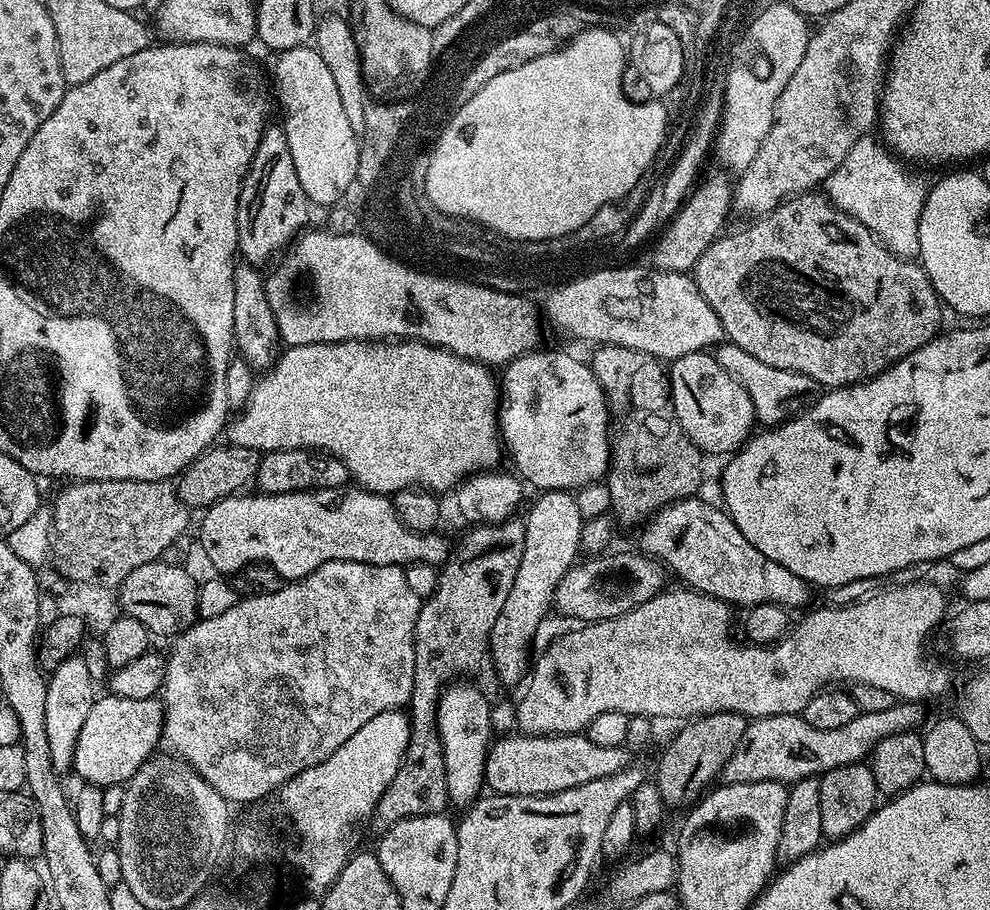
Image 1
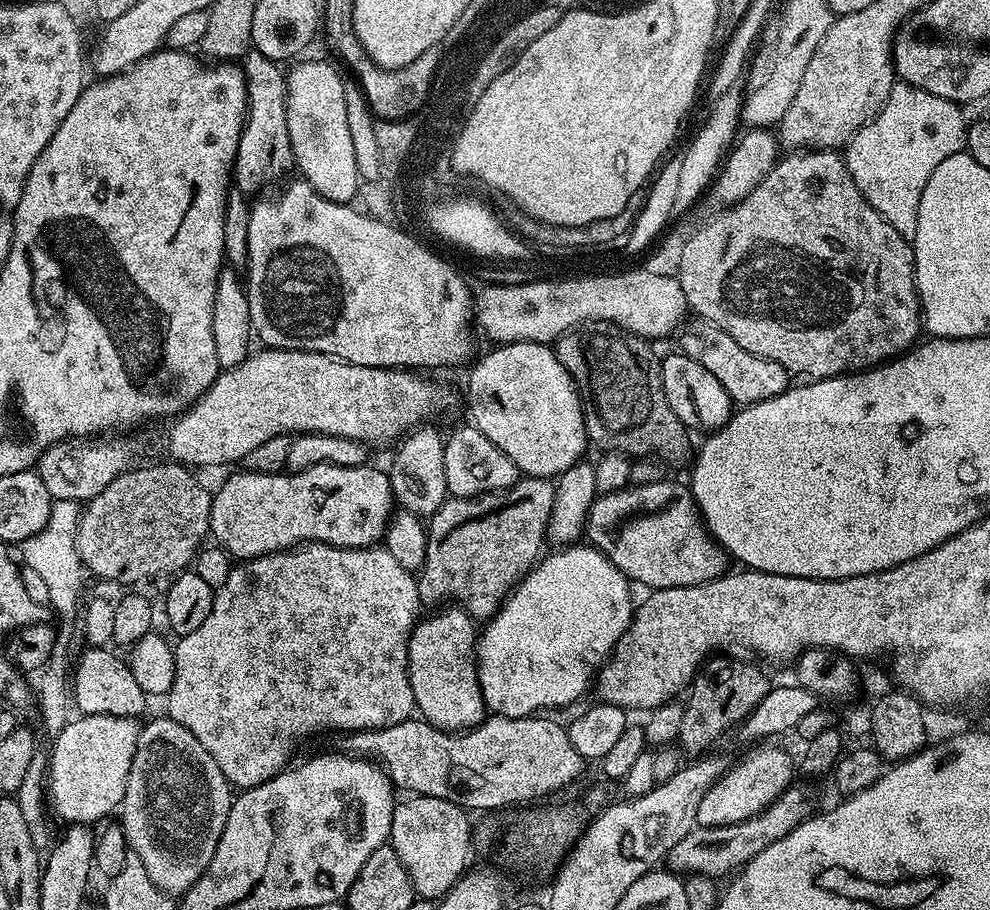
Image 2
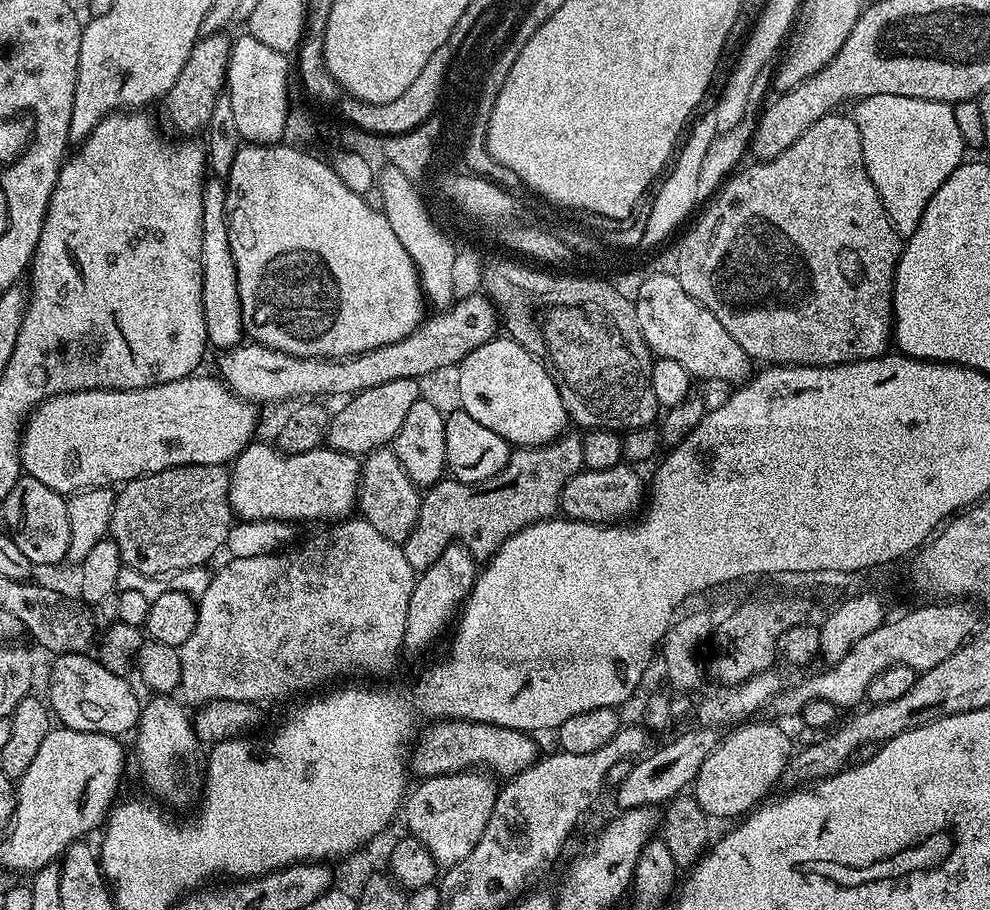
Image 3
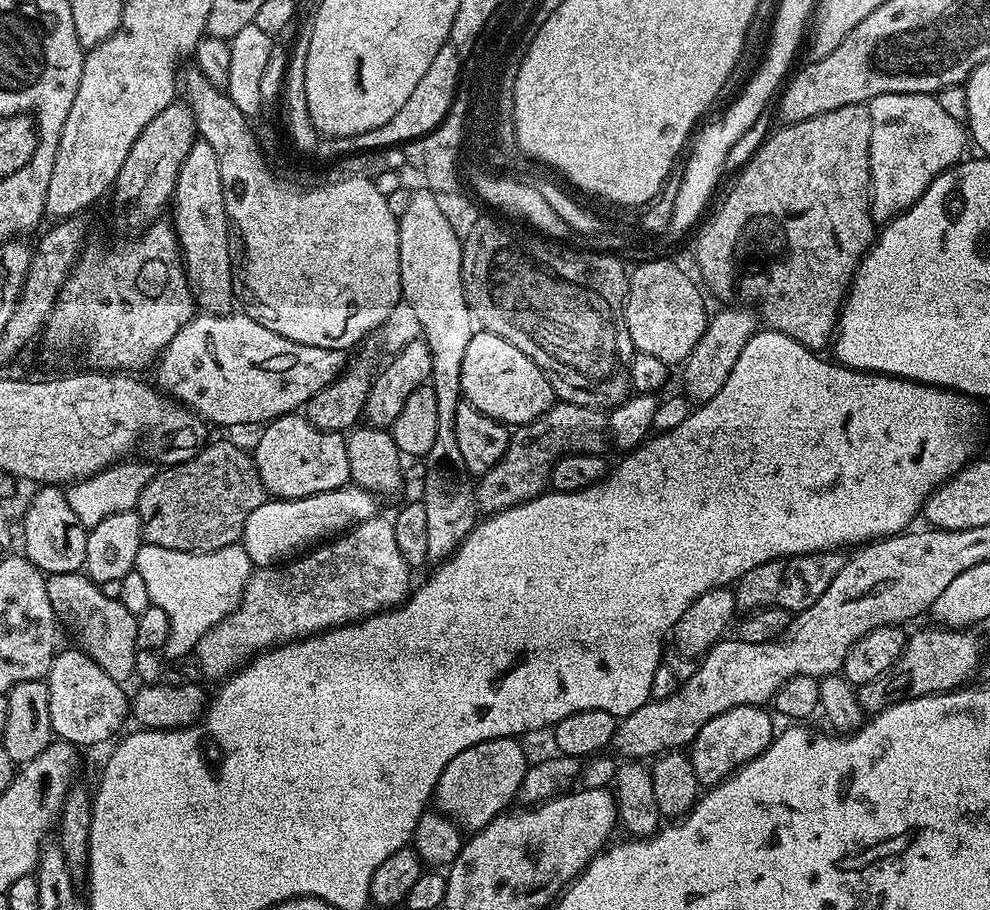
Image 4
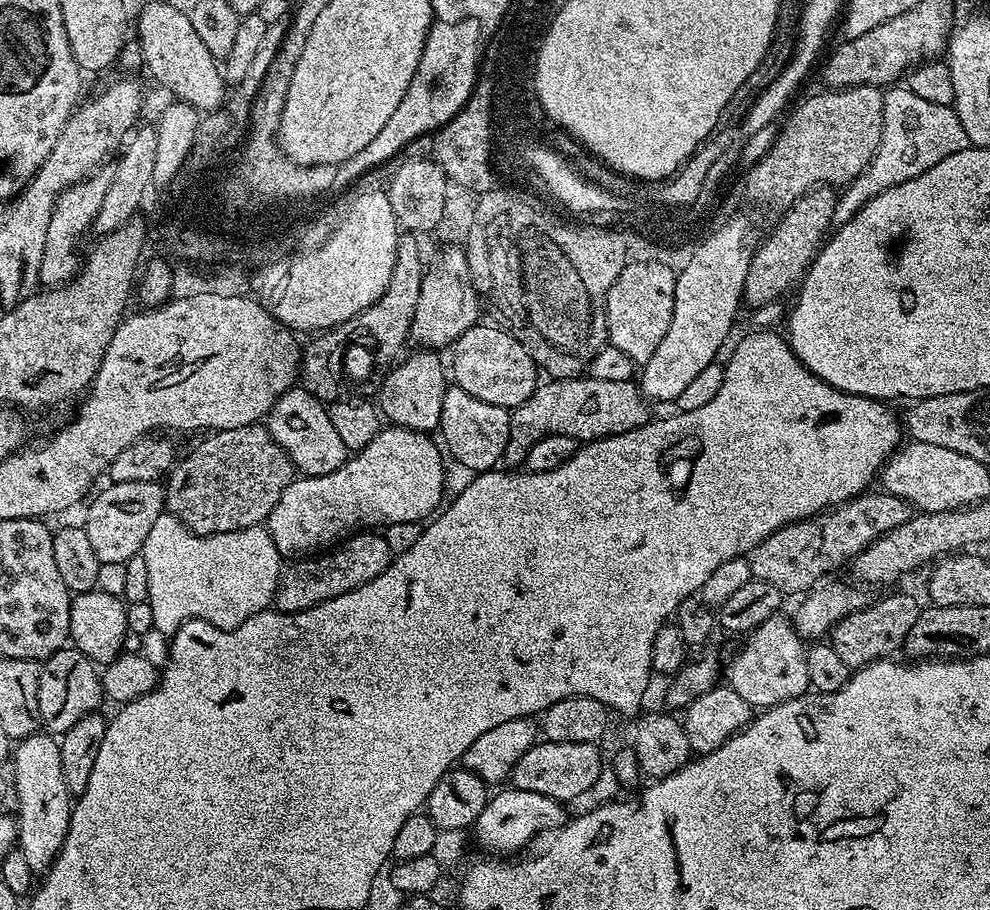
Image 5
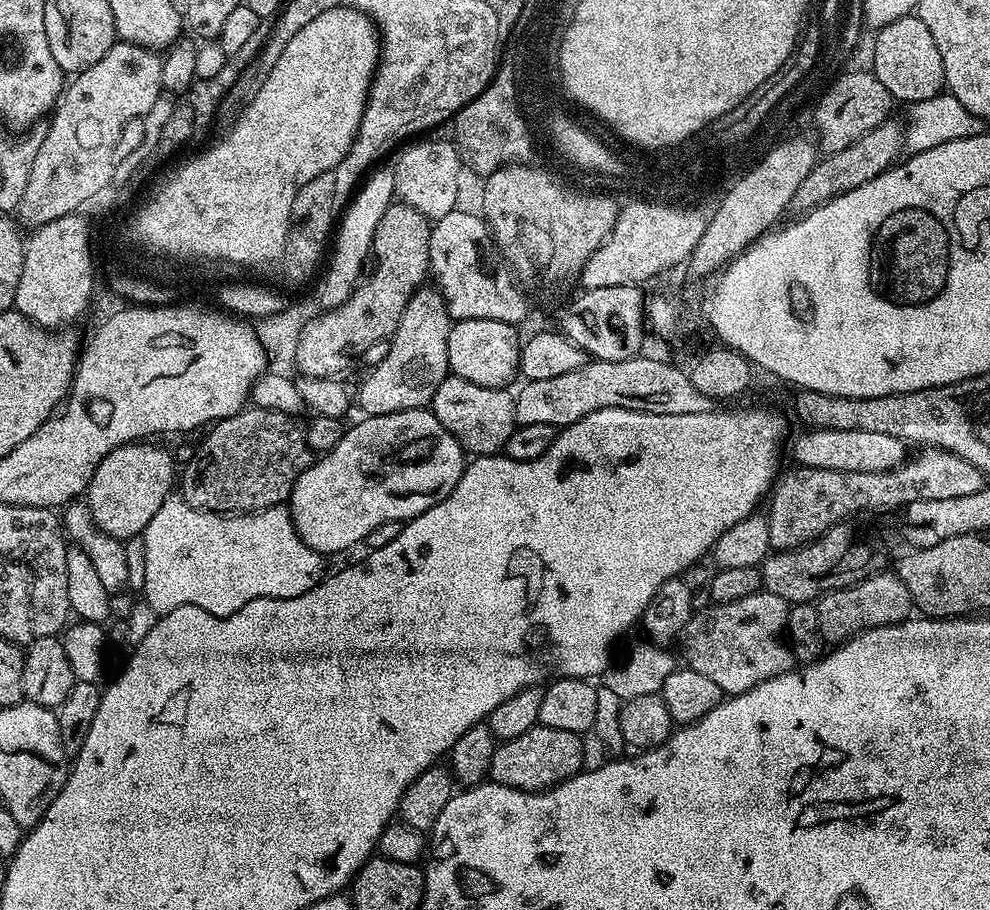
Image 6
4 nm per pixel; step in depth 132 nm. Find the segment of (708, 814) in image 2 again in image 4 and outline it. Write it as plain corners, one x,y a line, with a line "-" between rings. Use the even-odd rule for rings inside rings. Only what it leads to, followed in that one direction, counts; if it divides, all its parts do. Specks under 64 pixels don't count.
754,704
734,706
718,714
718,718
710,718
710,722
706,722
702,730
698,730
690,745
690,755
694,774
698,774
700,785
711,786
722,783
730,773
767,750
774,738
773,713
771,711
768,713
768,710
767,707

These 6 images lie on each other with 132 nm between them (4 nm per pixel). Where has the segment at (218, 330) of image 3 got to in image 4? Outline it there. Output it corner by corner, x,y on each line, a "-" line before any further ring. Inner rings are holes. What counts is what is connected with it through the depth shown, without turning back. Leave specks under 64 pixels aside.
201,139
193,144
178,170
176,191
172,193
171,203
170,223
176,230
180,255
184,257
184,273
192,292
193,305
209,316
223,316
233,311
236,291
232,281
234,260
232,264
232,252
228,249
230,217
224,204
222,174
214,146

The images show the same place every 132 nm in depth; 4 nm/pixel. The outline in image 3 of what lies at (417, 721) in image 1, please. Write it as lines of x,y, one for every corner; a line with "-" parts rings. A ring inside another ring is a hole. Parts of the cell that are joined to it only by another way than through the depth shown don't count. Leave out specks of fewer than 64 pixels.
565,434
536,448
517,447
494,478
477,484
445,478
432,485
423,493
418,522
414,522
410,538
402,545
412,571
417,574
426,571
442,550
454,543
466,546
475,561
487,562
515,532
555,517
562,486
584,468
582,444
579,435

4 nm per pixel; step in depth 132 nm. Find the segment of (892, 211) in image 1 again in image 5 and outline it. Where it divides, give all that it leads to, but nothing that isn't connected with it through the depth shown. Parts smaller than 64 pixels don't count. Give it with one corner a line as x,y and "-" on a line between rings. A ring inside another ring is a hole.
892,86
884,92
884,121
882,122
882,138
878,142
878,150
872,155
872,161
839,193
836,201
835,223
844,224
870,198
890,190
890,186
898,186
902,182
910,182
910,178
918,178
930,166
942,162
942,158
950,158
950,154
958,154
958,150
969,147
966,130
962,130
962,122
958,118
955,107
934,106
934,102
926,102
926,98
918,98
906,86

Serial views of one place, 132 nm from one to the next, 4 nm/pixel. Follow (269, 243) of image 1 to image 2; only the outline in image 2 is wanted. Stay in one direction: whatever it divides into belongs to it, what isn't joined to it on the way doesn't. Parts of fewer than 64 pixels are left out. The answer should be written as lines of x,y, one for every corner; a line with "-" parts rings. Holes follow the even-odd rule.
252,50
243,57
242,67
248,95
248,114
244,118
244,129
240,134
234,184
241,192
259,193
271,180
283,181
288,171
293,171
290,130
286,130
286,72
277,61
266,58
261,52

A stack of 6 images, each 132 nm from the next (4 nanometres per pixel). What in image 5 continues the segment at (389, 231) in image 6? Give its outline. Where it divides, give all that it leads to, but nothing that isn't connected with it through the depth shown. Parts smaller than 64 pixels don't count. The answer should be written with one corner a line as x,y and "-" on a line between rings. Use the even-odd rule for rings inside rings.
412,234
399,237
396,243
394,274
390,274
390,286
384,291
382,298
378,298
366,311
359,312
345,324
313,335
309,339
312,341
308,345
303,345
298,380
307,392
325,402
335,401
341,395
340,383
345,383
346,380
344,350
349,344
374,346
377,361
380,362
392,359
395,361
405,351
404,343
407,345
410,340
414,309
418,306
418,290
422,290
422,278
426,267
425,257
420,257
420,244
416,240
419,239

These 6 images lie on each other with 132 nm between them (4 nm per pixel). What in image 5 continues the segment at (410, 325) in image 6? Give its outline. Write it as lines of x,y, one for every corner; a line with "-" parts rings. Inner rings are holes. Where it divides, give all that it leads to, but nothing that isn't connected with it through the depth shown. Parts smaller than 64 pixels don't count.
412,350
412,353
410,352
395,365
397,368
385,378
384,385
380,388
378,411
389,425
432,434
440,427
442,398
450,386
449,377
446,375
446,364
445,361
443,364
436,357
439,355
432,350

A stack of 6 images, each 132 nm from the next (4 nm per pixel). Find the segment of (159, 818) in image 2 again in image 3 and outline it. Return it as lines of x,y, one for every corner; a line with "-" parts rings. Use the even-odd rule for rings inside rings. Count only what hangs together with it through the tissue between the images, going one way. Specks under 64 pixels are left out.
156,694
153,700
140,709
140,722
134,729
136,736
136,760
144,775
144,784
152,788
151,795
172,804
188,804
201,795
204,787
206,752
192,729
189,713
184,713
185,705
168,694

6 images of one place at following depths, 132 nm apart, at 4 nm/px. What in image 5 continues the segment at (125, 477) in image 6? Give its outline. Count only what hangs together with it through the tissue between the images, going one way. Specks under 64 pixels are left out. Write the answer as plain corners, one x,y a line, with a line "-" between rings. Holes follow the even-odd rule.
155,482
111,483
90,504
84,529
95,556
104,563
122,563
139,555
154,522
165,511
164,487

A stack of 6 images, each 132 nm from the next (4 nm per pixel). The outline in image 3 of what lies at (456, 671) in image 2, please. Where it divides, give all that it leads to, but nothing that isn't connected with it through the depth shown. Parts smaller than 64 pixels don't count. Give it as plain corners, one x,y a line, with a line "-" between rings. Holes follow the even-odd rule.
454,543
446,546
434,563
416,579
406,610
406,632
403,651
416,654
428,649
453,623
478,575
478,564
466,546

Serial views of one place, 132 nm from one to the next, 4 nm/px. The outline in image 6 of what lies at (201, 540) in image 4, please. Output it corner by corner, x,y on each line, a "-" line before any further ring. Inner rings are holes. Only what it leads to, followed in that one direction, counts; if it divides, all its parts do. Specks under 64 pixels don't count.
248,406
233,416
215,421
207,429
208,437
197,446
196,453
189,458
184,473
179,473
179,495
187,504
200,508
203,512
221,514
261,512
283,505
291,497
294,482
298,482
300,475
312,465
314,459
305,425
300,425
296,420
299,419
287,412

